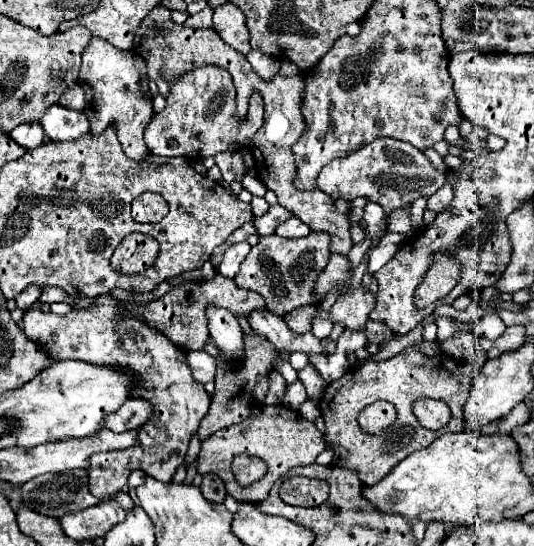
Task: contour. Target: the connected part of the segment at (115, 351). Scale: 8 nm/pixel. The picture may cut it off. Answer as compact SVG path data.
M107 292L95 298L89 308L73 308L65 316L41 310L29 310L23 316L23 332L43 348L53 362L81 360L129 370L137 378L133 398L153 402L155 416L141 428L141 434L137 434L137 446L131 446L129 450L101 452L89 458L89 492L99 500L109 500L113 494L121 492L133 470L143 470L159 482L171 482L177 466L181 466L187 454L193 432L199 428L199 422L211 404L211 396L205 392L203 384L199 384L189 372L189 364L185 362L187 350L181 350L165 334L147 326L139 318L123 316L123 310L125 304Z

